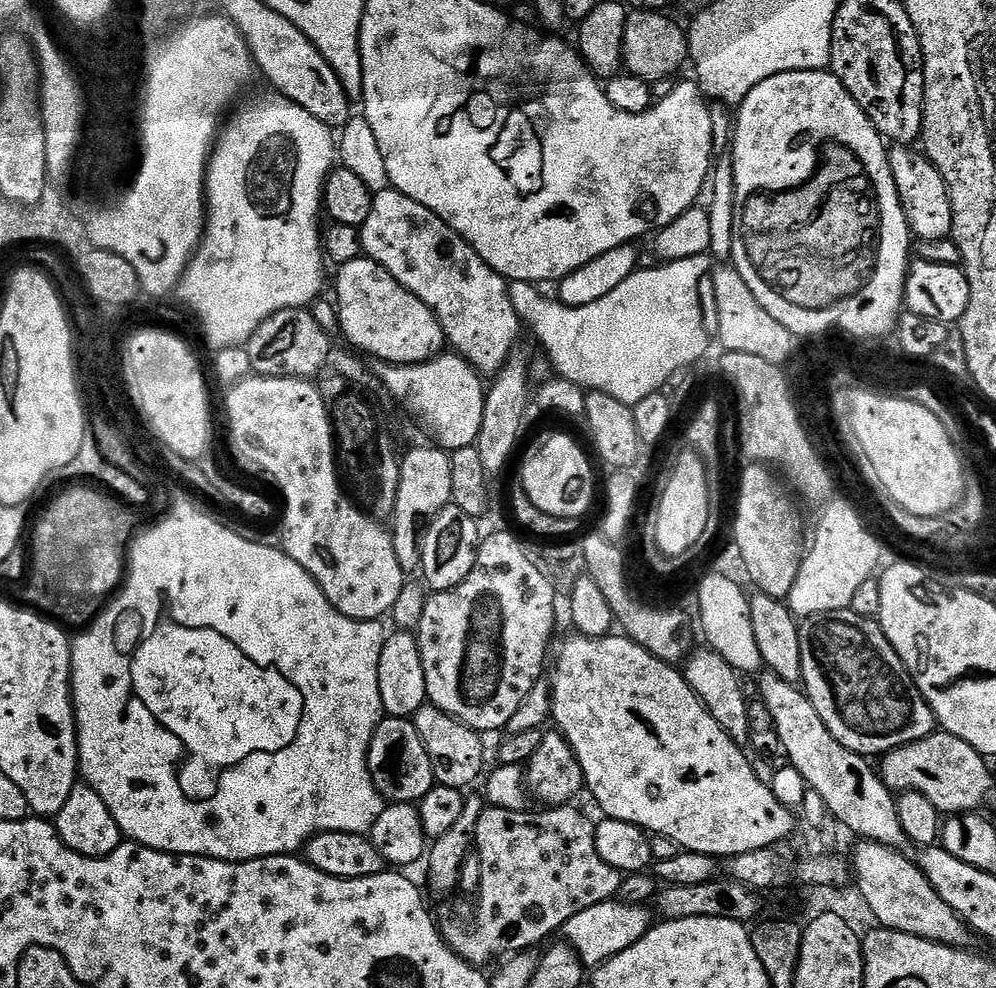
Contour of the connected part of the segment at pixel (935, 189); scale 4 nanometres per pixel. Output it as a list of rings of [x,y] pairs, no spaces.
[[[912,146],[893,147],[888,153],[888,161],[911,235],[915,239],[917,236],[920,242],[949,239],[952,234],[952,203],[942,174],[938,174],[923,151]]]

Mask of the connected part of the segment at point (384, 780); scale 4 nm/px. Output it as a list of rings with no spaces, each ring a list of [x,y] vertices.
[[[388,716],[381,719],[368,747],[368,769],[374,786],[385,801],[394,804],[416,804],[436,784],[430,754],[411,719]]]

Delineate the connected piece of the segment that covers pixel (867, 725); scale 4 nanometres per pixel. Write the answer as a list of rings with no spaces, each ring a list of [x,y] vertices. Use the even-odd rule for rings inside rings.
[[[850,610],[807,617],[800,624],[800,645],[803,691],[814,710],[818,710],[818,718],[826,722],[830,734],[834,734],[842,746],[861,754],[883,754],[937,731],[936,716],[875,619],[859,616]]]

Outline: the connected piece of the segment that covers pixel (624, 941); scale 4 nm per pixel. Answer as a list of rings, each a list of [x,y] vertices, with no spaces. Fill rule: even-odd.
[[[613,898],[574,914],[574,918],[564,924],[562,940],[575,950],[585,969],[595,970],[610,958],[622,954],[622,950],[630,950],[630,946],[634,946],[634,942],[642,939],[652,927],[654,916],[645,905],[622,904]]]

